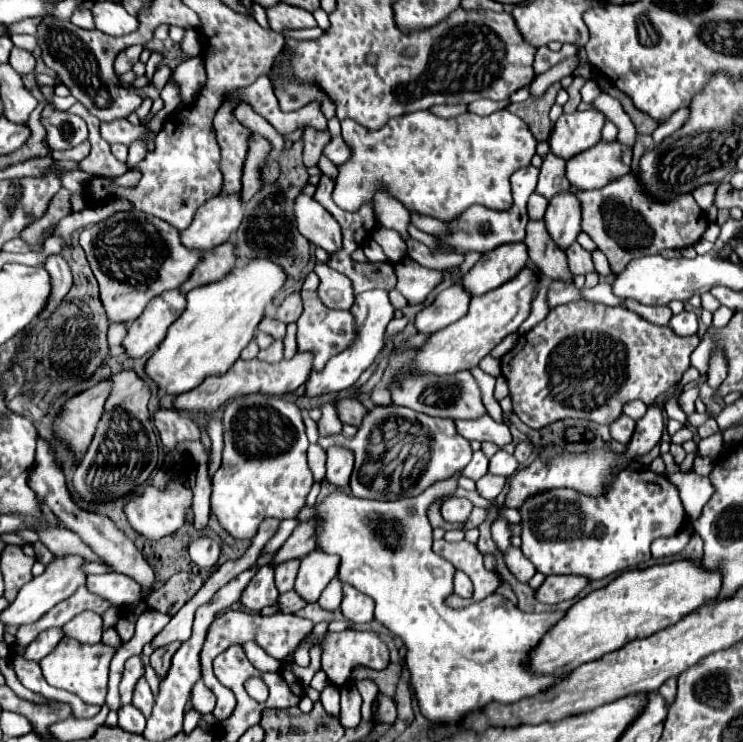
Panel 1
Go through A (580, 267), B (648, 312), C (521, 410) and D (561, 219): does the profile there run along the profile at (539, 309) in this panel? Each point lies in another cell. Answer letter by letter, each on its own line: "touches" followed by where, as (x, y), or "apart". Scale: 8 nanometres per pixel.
A: apart
B: apart
C: touches (535, 325)
D: apart

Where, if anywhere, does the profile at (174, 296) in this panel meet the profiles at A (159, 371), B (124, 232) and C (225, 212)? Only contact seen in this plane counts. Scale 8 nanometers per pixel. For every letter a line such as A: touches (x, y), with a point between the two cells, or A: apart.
A: touches (172, 322)
B: touches (149, 301)
C: apart

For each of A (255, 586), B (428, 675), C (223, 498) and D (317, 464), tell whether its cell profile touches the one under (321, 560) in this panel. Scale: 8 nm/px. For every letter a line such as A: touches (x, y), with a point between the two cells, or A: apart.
A: apart
B: touches (333, 554)
C: apart
D: apart

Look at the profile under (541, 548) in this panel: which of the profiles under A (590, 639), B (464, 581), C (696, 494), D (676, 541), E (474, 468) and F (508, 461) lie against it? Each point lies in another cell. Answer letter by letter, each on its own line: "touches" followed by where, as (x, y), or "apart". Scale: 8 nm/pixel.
A: touches (627, 570)
B: apart
C: touches (679, 496)
D: touches (664, 537)
E: apart
F: apart

